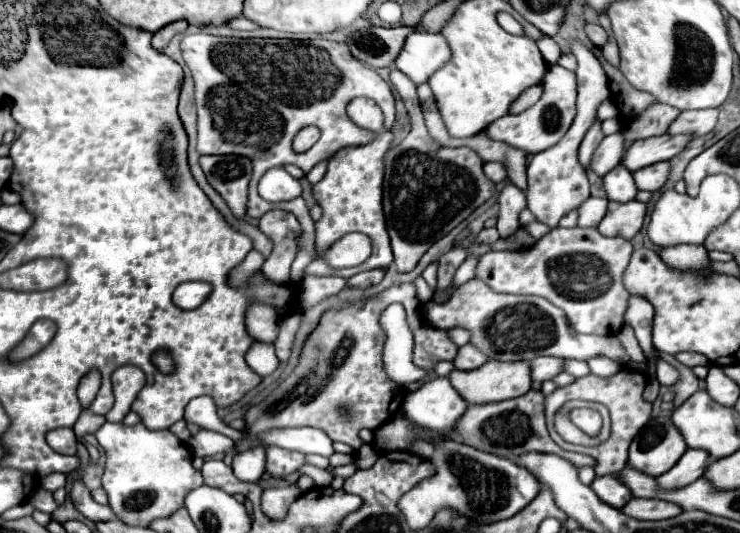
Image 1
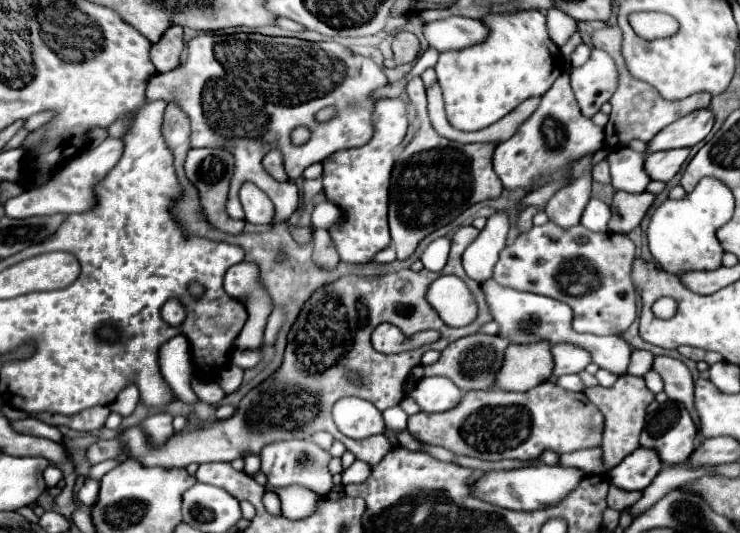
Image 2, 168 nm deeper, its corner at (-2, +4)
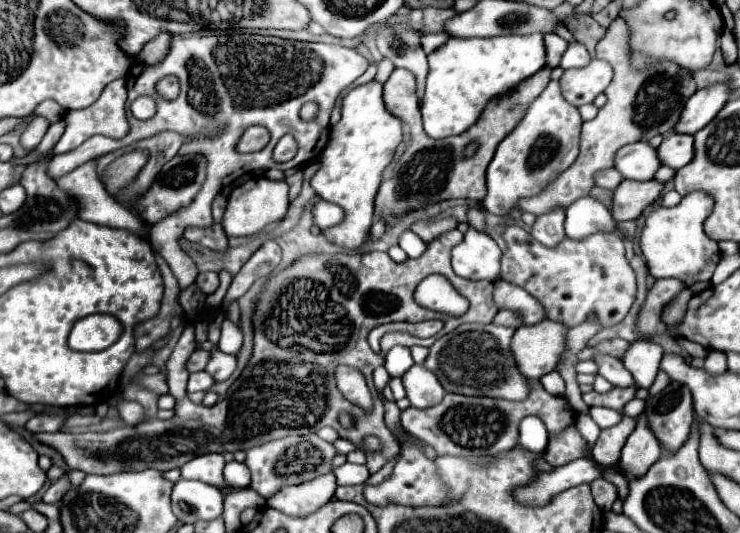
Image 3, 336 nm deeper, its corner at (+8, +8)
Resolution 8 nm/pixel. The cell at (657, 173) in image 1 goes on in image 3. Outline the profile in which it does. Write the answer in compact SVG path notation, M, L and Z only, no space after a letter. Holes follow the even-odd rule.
M673 133L669 137L665 137L665 141L659 145L659 155L663 165L669 165L673 169L681 169L687 163L691 163L691 159L695 157L695 149L693 149L693 135L683 135L683 133Z

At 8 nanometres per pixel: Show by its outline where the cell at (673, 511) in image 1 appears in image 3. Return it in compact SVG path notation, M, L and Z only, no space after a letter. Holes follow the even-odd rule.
M597 479L591 483L591 495L603 511L611 511L613 501L617 499L617 487L605 479Z

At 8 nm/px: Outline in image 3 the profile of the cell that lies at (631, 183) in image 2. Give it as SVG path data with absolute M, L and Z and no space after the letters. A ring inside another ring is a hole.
M643 141L621 147L621 151L617 151L617 159L615 159L615 169L621 171L621 175L625 175L625 179L637 179L637 181L653 179L661 165L663 163L657 155L657 149Z

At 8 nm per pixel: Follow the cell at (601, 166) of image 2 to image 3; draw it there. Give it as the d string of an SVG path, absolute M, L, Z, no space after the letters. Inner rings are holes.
M609 169L609 171L601 171L601 175L597 175L597 185L603 187L603 189L617 189L619 183L623 181L625 177L617 171L617 169Z

